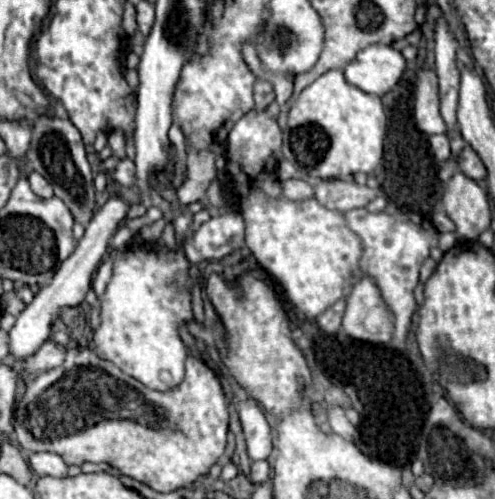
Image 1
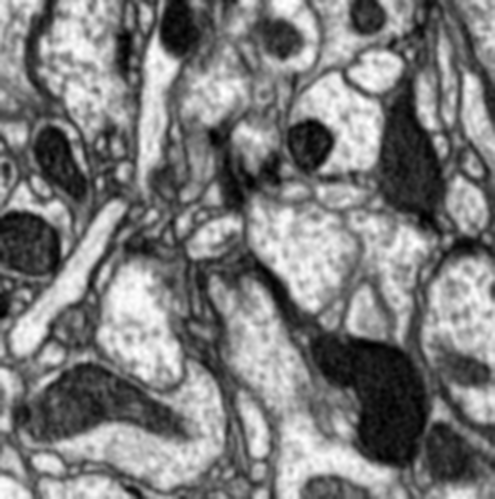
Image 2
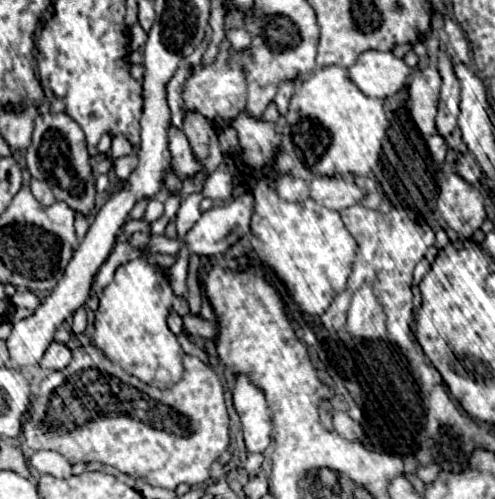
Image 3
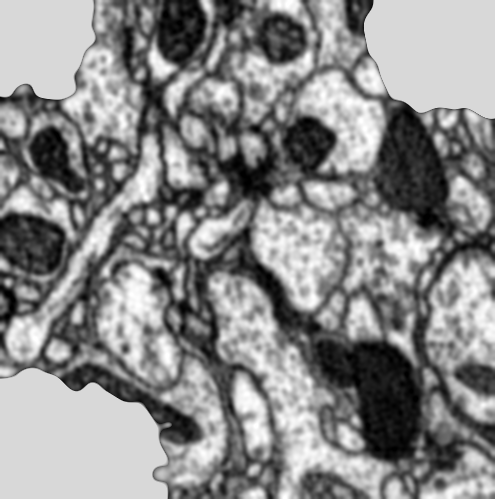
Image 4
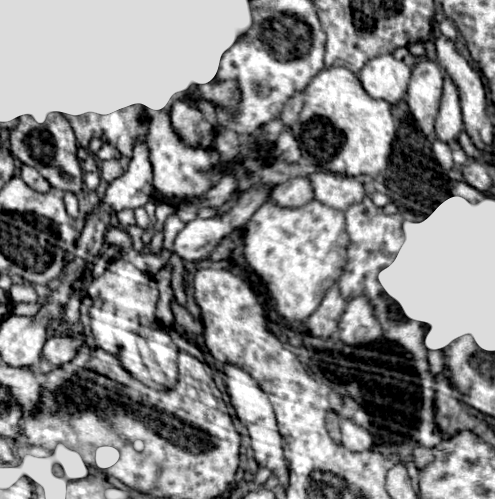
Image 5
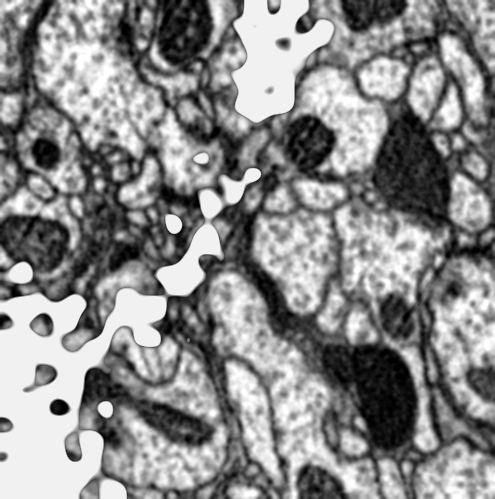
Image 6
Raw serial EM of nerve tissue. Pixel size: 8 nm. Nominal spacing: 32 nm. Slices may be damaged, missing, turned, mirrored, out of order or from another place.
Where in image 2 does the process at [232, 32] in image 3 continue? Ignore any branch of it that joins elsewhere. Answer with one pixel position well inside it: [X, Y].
[246, 46]

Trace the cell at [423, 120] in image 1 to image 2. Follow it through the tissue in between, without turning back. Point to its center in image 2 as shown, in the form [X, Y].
[425, 82]

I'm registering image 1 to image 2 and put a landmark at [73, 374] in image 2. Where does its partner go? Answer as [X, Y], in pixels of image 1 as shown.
[73, 374]

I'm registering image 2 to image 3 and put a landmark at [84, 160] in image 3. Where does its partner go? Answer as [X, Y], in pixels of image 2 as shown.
[81, 159]

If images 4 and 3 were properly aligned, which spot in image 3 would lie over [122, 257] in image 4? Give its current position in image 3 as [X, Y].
[123, 257]

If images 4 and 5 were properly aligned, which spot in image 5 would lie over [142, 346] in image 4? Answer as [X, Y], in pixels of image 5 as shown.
[137, 345]

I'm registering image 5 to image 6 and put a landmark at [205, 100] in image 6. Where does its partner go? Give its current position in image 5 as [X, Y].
[203, 97]

